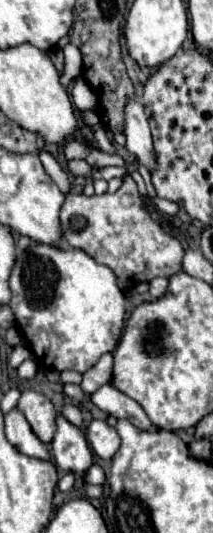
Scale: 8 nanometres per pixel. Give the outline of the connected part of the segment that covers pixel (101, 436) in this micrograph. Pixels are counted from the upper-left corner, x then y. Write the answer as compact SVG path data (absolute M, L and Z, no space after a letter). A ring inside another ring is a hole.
M93 420L89 424L87 440L89 440L89 446L93 448L93 452L103 460L113 458L113 454L119 450L119 434L105 420Z

